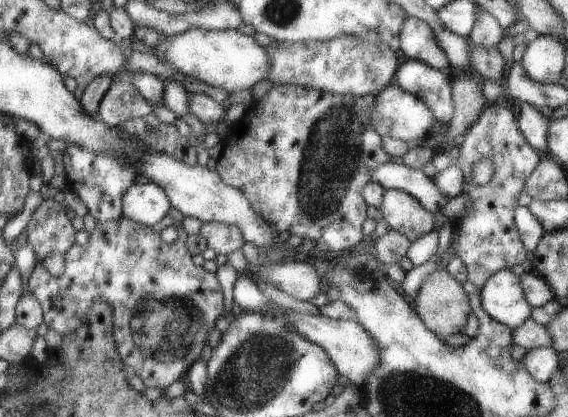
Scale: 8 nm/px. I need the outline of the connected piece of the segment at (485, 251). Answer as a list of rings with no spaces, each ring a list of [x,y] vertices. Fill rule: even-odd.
[[[488,103],[480,117],[468,128],[468,131],[458,141],[461,152],[455,164],[464,169],[465,184],[463,193],[470,197],[466,207],[472,207],[463,223],[459,225],[458,241],[455,246],[456,254],[466,265],[467,281],[481,288],[490,279],[492,274],[500,270],[511,270],[514,265],[526,261],[526,249],[520,243],[519,231],[517,230],[514,214],[518,205],[518,195],[522,189],[526,189],[527,177],[539,166],[540,155],[536,148],[527,142],[523,132],[519,130],[518,116],[514,109],[499,106],[498,103]],[[483,158],[489,159],[494,164],[494,173],[491,180],[484,185],[475,184],[472,177],[472,167]]]

